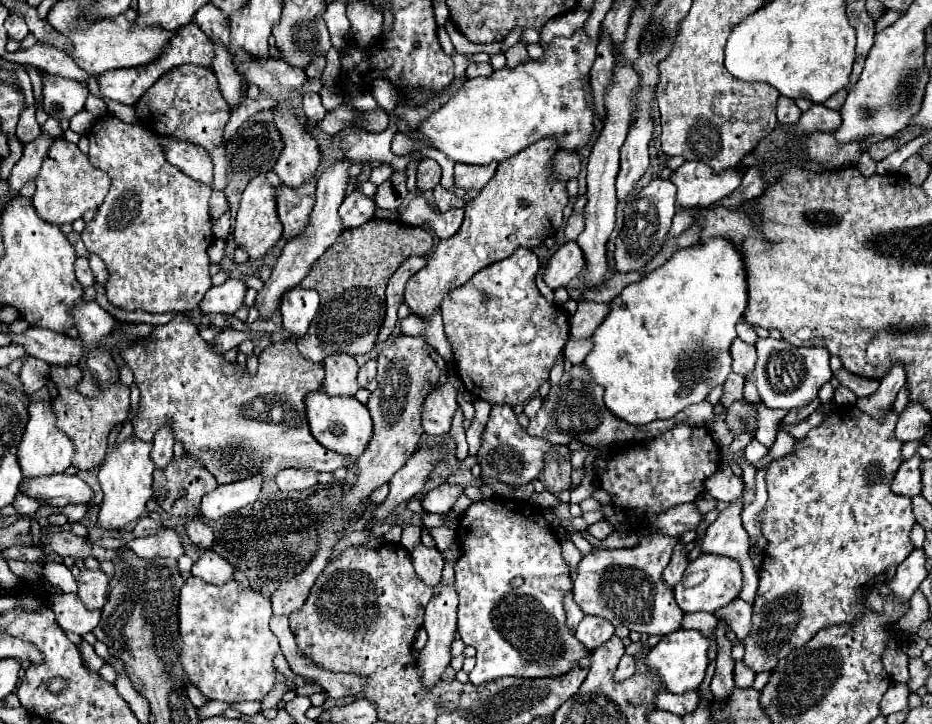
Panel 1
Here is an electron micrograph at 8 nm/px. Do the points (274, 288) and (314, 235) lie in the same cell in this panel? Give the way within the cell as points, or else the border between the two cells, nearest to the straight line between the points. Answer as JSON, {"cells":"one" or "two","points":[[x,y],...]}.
{"cells":"one","points":[[283,268]]}

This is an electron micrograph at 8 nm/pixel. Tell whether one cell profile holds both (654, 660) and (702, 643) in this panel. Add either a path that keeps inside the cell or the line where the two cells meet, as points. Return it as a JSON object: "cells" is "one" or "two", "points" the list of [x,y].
{"cells":"one","points":[[678,659]]}

